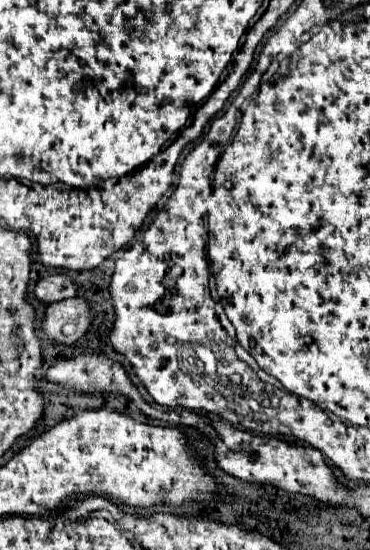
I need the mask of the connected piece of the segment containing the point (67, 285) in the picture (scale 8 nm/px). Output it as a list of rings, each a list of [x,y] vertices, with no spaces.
[[[50,275],[36,283],[34,297],[40,303],[56,303],[70,297],[76,297],[76,285],[66,275]]]

